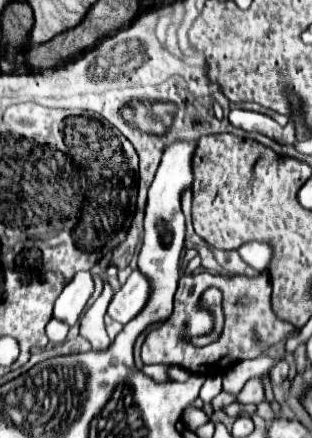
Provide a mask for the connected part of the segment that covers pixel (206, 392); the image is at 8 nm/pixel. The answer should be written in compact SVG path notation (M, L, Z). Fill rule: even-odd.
M216 375L206 378L206 382L202 385L199 397L205 403L209 403L216 397L222 390L222 376Z

